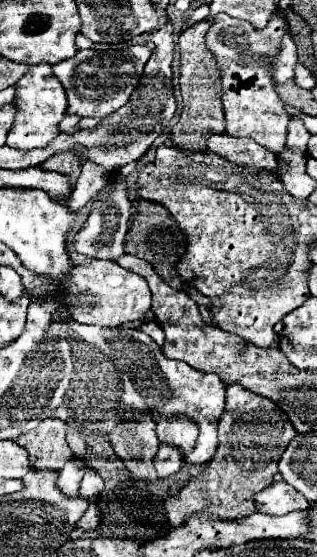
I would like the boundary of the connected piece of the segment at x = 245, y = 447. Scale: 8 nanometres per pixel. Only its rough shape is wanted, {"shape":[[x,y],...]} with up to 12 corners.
{"shape":[[228,386],[218,450],[164,498],[168,522],[244,518],[296,430]]}

